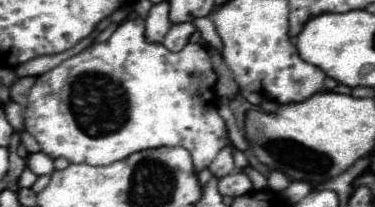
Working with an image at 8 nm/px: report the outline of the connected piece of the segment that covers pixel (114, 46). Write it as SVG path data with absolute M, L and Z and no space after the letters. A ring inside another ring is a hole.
M132 18L122 22L114 34L78 56L62 62L58 68L38 76L36 84L28 94L26 104L26 132L34 134L40 148L50 156L64 156L76 164L108 166L112 162L124 160L140 150L162 148L162 146L182 146L190 152L194 160L194 170L200 174L206 170L222 148L228 146L226 122L218 114L214 100L202 96L202 86L192 88L190 84L196 76L206 76L206 72L196 72L192 64L210 64L210 56L200 44L186 44L180 52L170 52L162 44L148 44L144 38L144 20Z

